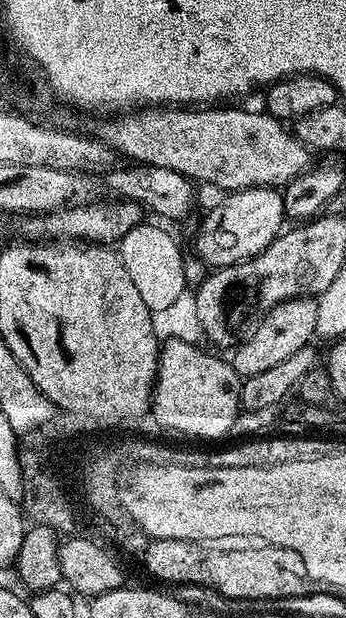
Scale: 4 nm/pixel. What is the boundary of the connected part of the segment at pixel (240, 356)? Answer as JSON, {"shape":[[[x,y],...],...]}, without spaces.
{"shape":[[[311,297],[287,299],[279,303],[258,320],[259,328],[252,333],[251,340],[249,335],[246,341],[240,342],[239,346],[234,348],[232,355],[235,356],[230,356],[229,359],[231,366],[240,377],[248,377],[271,369],[273,365],[292,357],[293,353],[316,338],[317,313],[318,305]]]}

